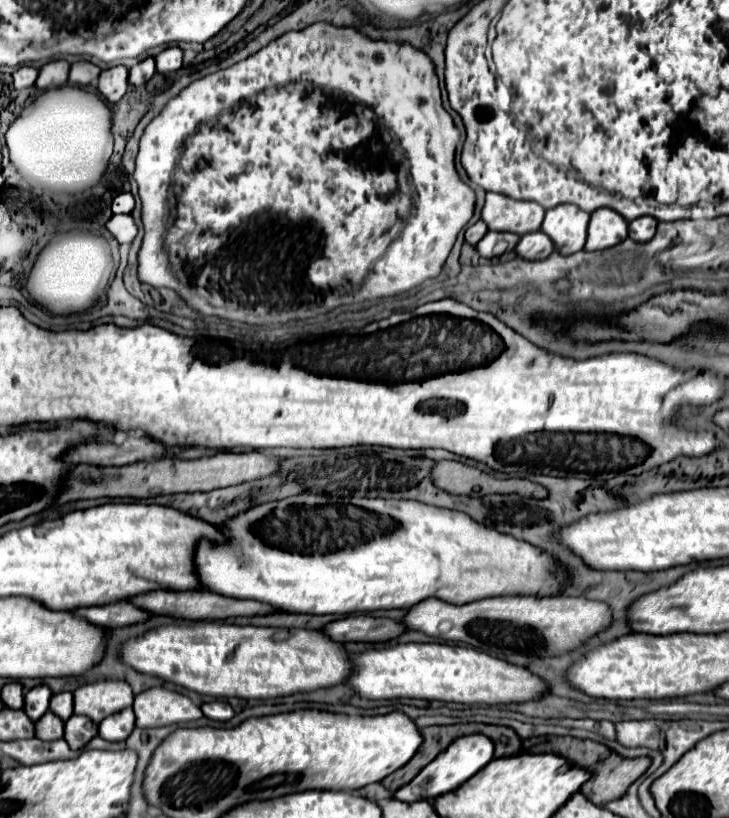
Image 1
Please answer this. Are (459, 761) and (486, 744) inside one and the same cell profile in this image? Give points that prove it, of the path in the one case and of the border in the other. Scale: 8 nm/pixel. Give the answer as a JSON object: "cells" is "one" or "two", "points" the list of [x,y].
{"cells":"one","points":[[482,759]]}

